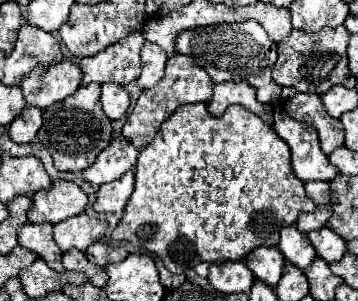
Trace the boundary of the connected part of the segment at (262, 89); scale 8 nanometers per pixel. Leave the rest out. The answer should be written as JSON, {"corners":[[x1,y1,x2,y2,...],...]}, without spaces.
{"corners":[[245,21,235,25,223,23,181,31,175,39,175,53,191,55,195,59,195,65,203,67,213,83,247,81,255,89,261,103,277,103,281,99,281,85,277,85,271,77,271,69,277,61,277,49,257,21]]}

